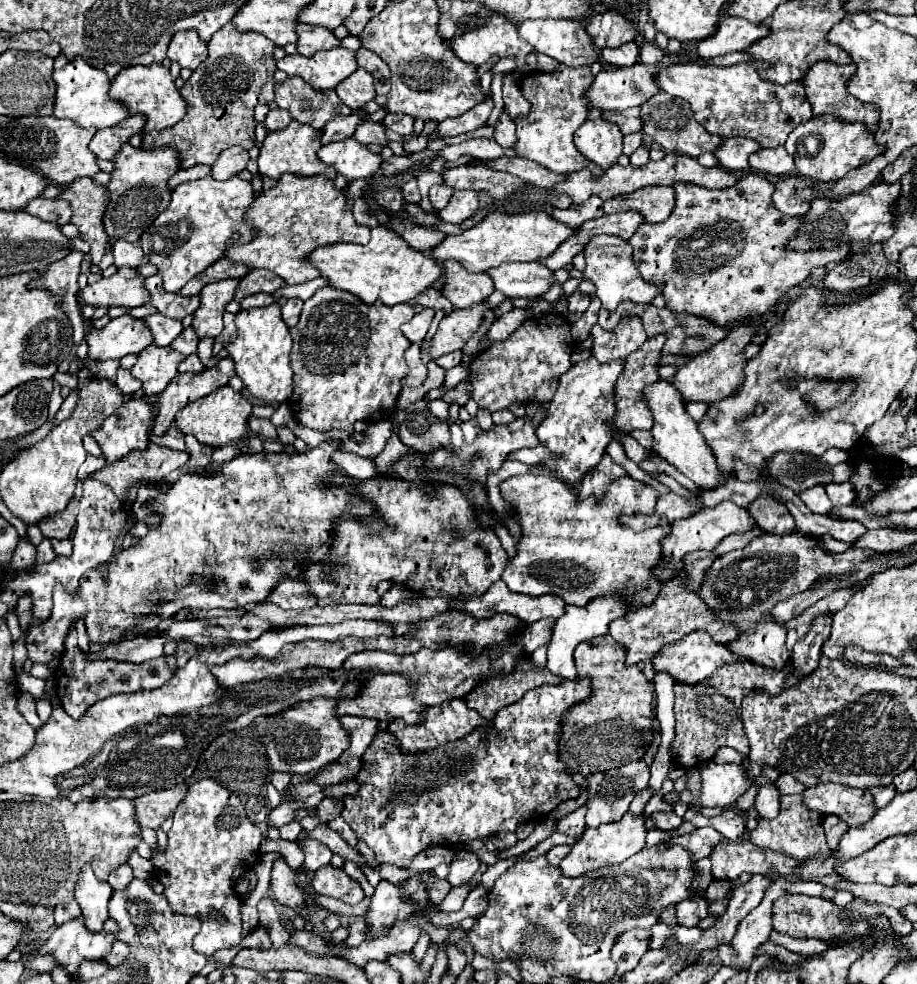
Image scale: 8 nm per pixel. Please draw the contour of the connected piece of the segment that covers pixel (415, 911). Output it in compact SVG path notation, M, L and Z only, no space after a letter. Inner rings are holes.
M382 881L376 887L376 893L372 895L370 911L366 913L366 921L370 925L368 937L380 937L392 923L402 921L410 915L424 915L424 913L426 909L416 907L412 901L404 899L402 889L398 885Z

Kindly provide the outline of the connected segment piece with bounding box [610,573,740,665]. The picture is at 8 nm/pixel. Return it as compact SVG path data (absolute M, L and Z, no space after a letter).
M678 573L674 579L670 579L664 585L664 589L662 589L660 597L654 601L654 605L628 613L610 623L610 635L618 643L628 647L628 653L626 653L628 665L636 665L636 663L648 659L650 655L654 655L654 651L660 651L666 643L676 643L684 635L698 631L698 629L708 629L710 635L720 643L732 643L734 639L738 639L738 635L740 635L738 627L732 627L730 623L722 623L718 619L718 615L714 615L714 611L710 611L710 607L706 607L706 603L702 603L702 599L698 597L696 591L686 589L686 581L688 581L688 577L684 573Z

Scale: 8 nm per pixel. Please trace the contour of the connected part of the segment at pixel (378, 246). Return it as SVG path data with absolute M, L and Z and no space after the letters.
M386 227L372 229L372 239L368 245L352 245L338 243L320 247L310 255L310 263L320 269L322 277L330 279L330 285L336 289L344 289L364 303L374 303L380 299L386 305L398 303L414 303L414 299L442 275L440 265L426 257L422 251L410 247L400 235L388 231Z

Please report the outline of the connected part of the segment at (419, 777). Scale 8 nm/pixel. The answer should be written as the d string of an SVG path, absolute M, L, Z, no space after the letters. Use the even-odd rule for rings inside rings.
M582 677L578 681L564 681L558 685L542 685L536 687L532 691L528 691L520 701L500 709L496 713L496 717L492 719L496 727L484 727L484 729L476 729L470 735L466 735L460 741L454 743L446 743L444 747L438 747L434 751L426 751L426 753L402 753L398 751L398 743L394 743L394 737L388 731L380 731L374 741L370 743L370 747L366 749L364 755L364 769L362 773L356 777L356 781L362 783L362 789L358 791L358 795L354 797L344 797L344 811L342 817L344 821L352 827L352 831L358 835L358 839L366 841L366 845L370 845L370 849L376 853L376 857L380 859L380 863L396 863L400 867L408 867L412 863L412 857L416 853L420 853L422 849L430 847L430 845L442 845L442 843L466 843L468 839L480 839L480 837L490 837L496 835L500 831L514 831L520 823L526 821L538 821L540 817L548 815L554 807L558 807L562 801L568 799L576 799L580 795L580 787L572 781L572 773L566 767L566 763L560 761L558 757L558 741L560 741L560 727L562 727L562 717L568 711L568 707L574 707L586 699L590 699L592 695L592 681L590 677Z

